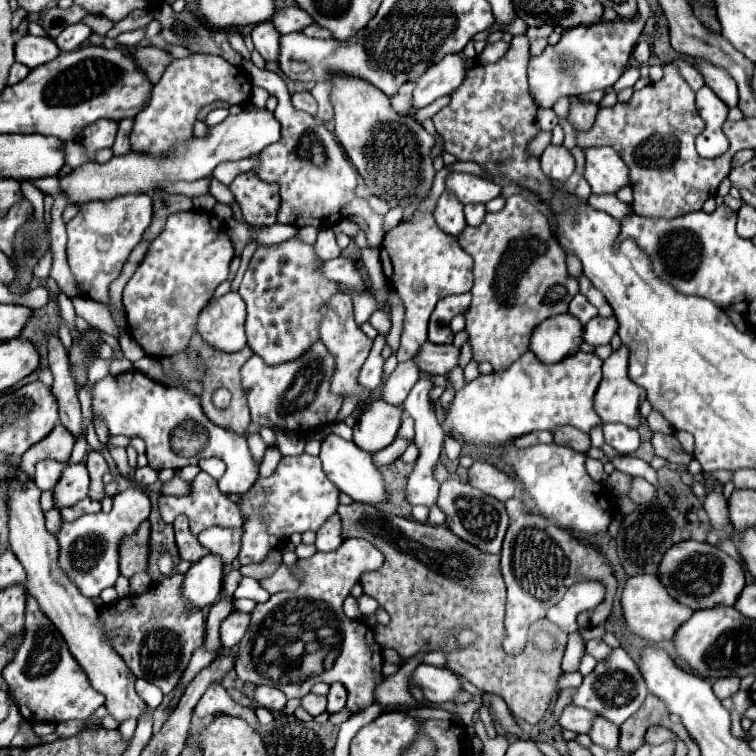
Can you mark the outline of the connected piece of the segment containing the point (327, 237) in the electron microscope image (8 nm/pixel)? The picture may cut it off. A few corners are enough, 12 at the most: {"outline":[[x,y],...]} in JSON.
{"outline":[[333,229],[319,231],[315,251],[323,261],[341,255]]}

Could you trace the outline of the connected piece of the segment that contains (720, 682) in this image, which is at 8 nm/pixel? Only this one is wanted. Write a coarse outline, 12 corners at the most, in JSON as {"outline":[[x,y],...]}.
{"outline":[[723,677],[713,685],[719,699],[739,691],[739,677]]}

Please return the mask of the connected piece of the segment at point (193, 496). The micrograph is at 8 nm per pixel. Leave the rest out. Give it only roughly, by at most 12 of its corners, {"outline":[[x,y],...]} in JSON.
{"outline":[[201,471],[187,495],[161,495],[165,523],[185,515],[193,535],[241,527],[237,503]]}

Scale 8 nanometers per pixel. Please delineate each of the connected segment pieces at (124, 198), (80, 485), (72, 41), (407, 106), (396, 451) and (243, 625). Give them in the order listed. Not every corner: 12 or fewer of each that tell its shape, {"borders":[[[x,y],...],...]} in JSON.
{"borders":[[[151,197],[91,201],[67,223],[83,297],[115,313],[109,285],[151,223]],[[65,465],[55,507],[75,505],[89,491],[87,465]],[[85,23],[69,25],[57,37],[61,51],[75,51],[89,35]],[[405,83],[391,105],[399,115],[409,115],[413,83]],[[397,437],[389,447],[373,453],[383,467],[405,453],[411,441]],[[233,611],[221,623],[221,641],[231,649],[249,627],[249,615]]]}

